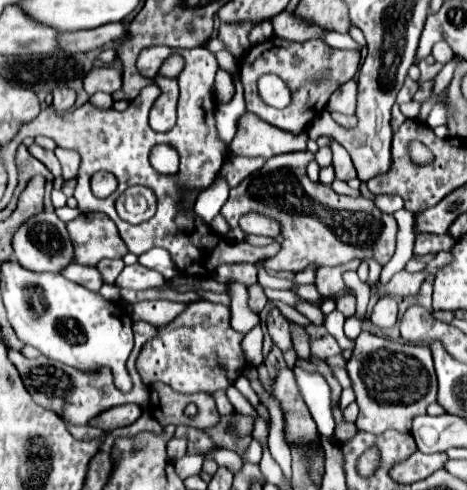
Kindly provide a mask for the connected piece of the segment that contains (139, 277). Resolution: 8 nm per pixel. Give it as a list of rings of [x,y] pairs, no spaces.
[[[126,265],[122,269],[122,273],[118,275],[118,281],[116,281],[118,287],[124,287],[124,289],[136,289],[136,291],[144,291],[144,289],[150,289],[150,287],[162,287],[164,285],[164,277],[148,267],[142,267],[142,265]]]

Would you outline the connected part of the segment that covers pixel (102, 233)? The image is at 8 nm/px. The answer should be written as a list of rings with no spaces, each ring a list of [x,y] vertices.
[[[82,213],[66,223],[74,245],[74,263],[96,265],[100,259],[120,259],[128,253],[118,229],[104,213]]]

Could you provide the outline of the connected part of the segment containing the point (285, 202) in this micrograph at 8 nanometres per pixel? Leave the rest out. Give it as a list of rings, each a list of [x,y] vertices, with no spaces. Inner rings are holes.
[[[310,151],[270,157],[260,171],[230,189],[230,197],[220,213],[232,229],[238,227],[238,219],[248,211],[262,211],[282,223],[282,249],[278,255],[260,263],[266,271],[298,273],[310,263],[336,267],[352,259],[376,259],[380,265],[386,265],[396,249],[396,219],[378,211],[362,195],[338,195],[330,185],[310,181],[306,165],[312,159],[314,155]]]

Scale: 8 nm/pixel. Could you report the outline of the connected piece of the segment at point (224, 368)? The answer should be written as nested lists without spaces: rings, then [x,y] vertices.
[[[206,299],[192,301],[174,321],[158,327],[156,335],[142,345],[136,369],[146,387],[152,383],[166,383],[178,393],[214,393],[226,389],[242,375],[246,367],[246,357],[240,349],[242,337],[242,333],[230,327],[228,307]]]

